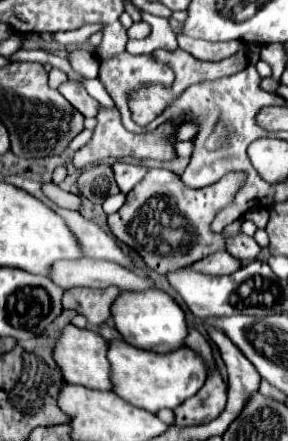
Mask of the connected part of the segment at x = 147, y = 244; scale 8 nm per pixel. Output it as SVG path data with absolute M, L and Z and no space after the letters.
M151 168L147 170L145 178L127 194L123 208L109 216L109 230L115 234L115 238L137 250L145 264L159 274L191 266L213 252L225 250L225 238L239 234L239 222L229 224L221 234L213 234L209 224L213 216L225 204L229 204L243 180L245 174L233 172L209 188L191 190L171 170Z

